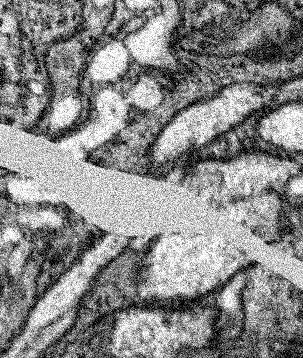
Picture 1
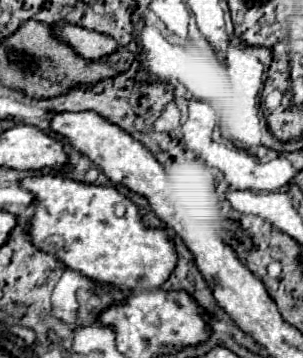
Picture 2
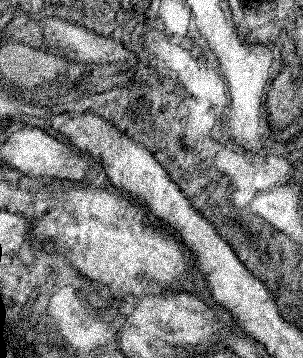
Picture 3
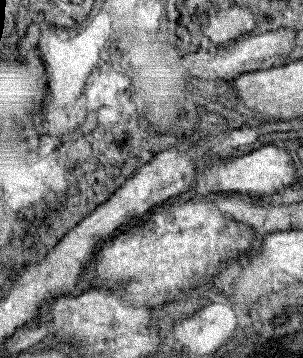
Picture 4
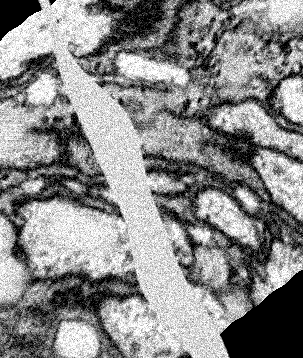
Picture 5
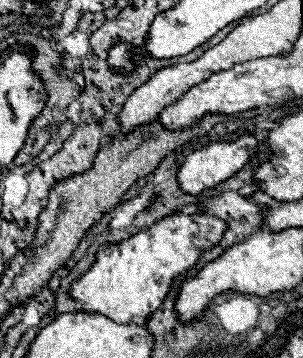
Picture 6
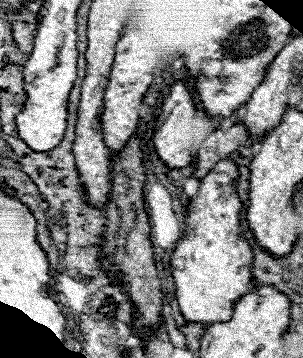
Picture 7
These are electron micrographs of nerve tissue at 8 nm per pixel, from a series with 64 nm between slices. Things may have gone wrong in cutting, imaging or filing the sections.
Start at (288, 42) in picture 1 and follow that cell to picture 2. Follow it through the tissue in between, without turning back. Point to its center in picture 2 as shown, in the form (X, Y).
(54, 67)

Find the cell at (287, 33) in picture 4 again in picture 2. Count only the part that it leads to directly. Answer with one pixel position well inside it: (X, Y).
(87, 44)

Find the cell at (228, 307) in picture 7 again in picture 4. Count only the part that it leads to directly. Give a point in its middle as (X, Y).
(178, 249)

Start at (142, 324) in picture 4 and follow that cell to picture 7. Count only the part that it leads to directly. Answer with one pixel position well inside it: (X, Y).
(233, 355)

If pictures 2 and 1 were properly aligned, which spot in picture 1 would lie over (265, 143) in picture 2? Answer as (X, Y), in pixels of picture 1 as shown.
(46, 125)

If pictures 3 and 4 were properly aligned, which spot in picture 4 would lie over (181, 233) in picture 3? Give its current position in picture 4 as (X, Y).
(114, 228)

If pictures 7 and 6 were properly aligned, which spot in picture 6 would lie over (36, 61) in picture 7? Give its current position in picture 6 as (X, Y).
(172, 15)

